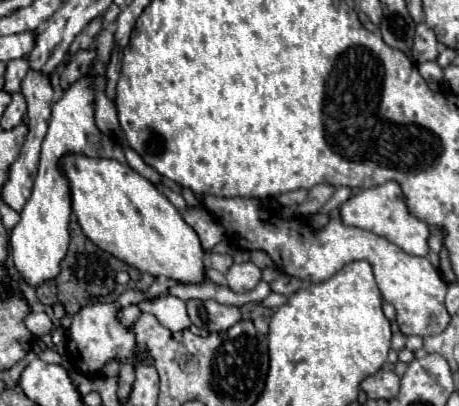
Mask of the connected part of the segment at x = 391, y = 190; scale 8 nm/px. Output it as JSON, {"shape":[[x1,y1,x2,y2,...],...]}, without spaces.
{"shape":[[385,182,381,186,361,190,359,194,351,196,347,202,341,204,339,218,347,226,363,228,363,230,369,230,373,234,379,234,379,236,387,238,389,242,393,242,401,250,405,250,407,254,425,256,429,252,429,246,427,246,429,226,409,214,407,206,405,206,405,200,403,200,403,194,401,194,401,188,395,182]]}

